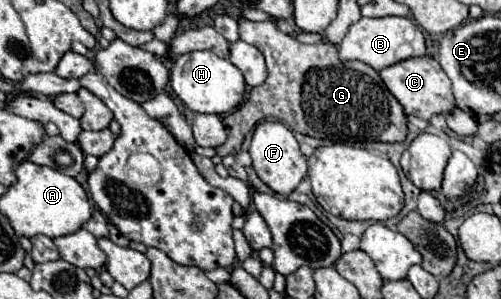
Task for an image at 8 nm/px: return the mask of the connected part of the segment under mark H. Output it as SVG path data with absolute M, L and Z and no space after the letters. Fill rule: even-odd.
M192 51L178 55L170 69L170 85L190 111L214 113L214 115L234 111L242 103L246 91L246 81L240 69L212 51Z

